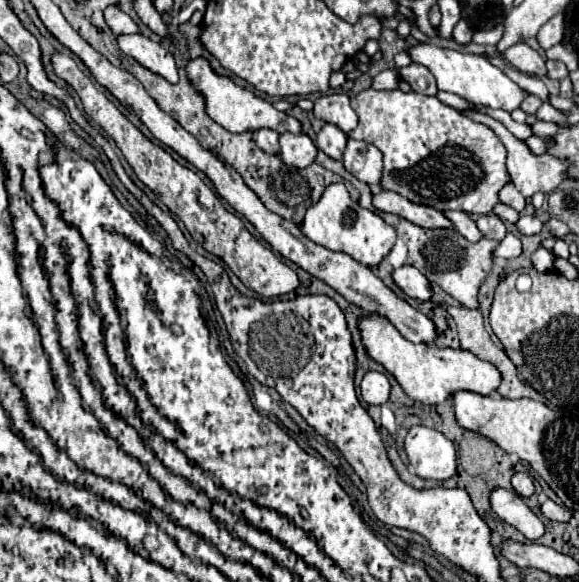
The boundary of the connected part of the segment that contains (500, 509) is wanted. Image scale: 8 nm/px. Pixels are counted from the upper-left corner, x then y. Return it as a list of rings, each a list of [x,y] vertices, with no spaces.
[[[493,489],[489,495],[491,509],[499,519],[513,525],[517,531],[521,531],[529,541],[535,541],[543,535],[543,523],[541,519],[523,503],[523,499],[515,491],[507,489]]]

